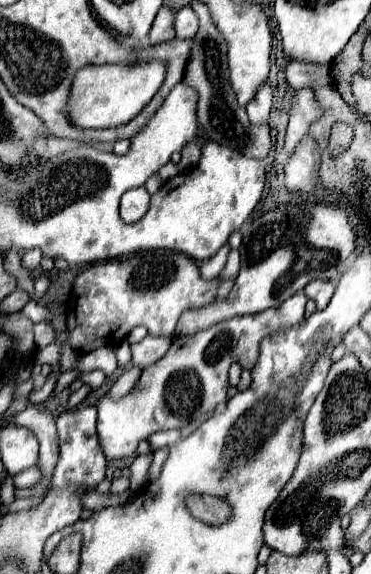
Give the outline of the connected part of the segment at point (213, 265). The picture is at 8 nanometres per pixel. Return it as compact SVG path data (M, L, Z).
M224 247L224 249L218 251L218 255L214 255L214 259L204 261L202 265L200 265L200 274L202 278L205 280L216 278L218 273L220 273L220 269L224 267L224 263L226 263L226 255L228 255L228 249Z

